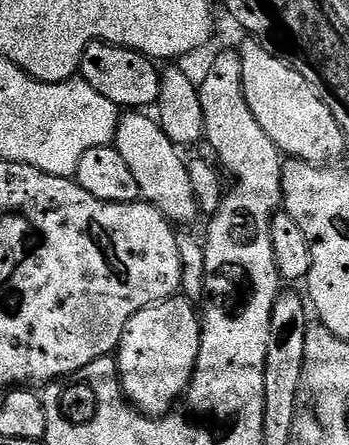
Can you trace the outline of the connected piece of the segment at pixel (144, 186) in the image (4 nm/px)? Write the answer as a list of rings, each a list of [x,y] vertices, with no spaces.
[[[128,112],[121,117],[116,125],[116,141],[114,143],[116,151],[126,160],[130,172],[134,172],[134,180],[138,180],[140,198],[149,202],[154,208],[158,208],[164,217],[176,224],[184,224],[187,218],[197,213],[196,197],[192,194],[192,185],[188,179],[188,162],[180,159],[177,146],[169,140],[166,132],[160,127],[159,121],[155,117],[147,118],[144,112]]]

